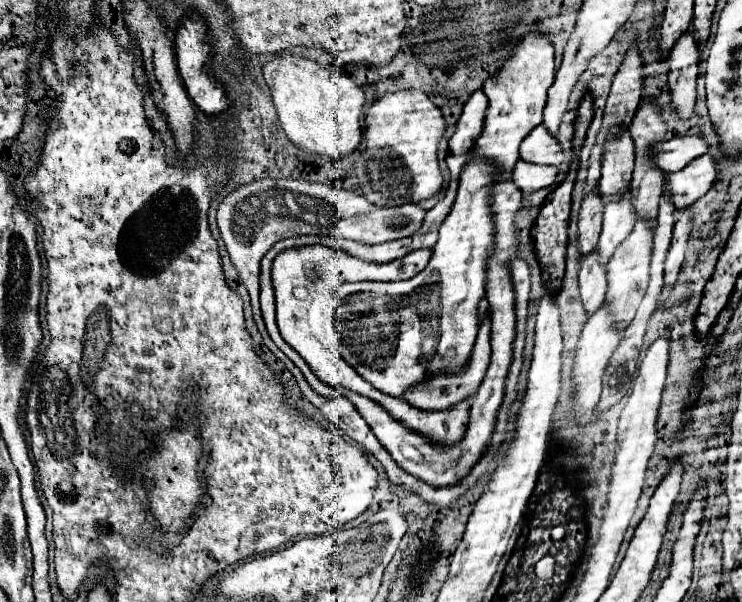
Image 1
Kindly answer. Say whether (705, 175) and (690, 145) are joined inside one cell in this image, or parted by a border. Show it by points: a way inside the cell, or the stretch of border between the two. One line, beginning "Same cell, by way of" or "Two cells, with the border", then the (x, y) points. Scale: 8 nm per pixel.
Two cells, with the border (664, 173), (678, 172), (687, 166), (689, 162), (707, 153)

